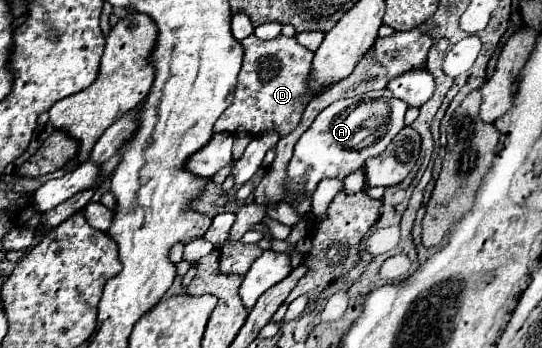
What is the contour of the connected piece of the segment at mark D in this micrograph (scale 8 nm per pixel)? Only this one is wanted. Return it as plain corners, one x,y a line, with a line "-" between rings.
254,34
242,40
244,46
244,64
238,74
238,86
234,90
234,102
230,108
218,118
214,124
216,132
278,132
280,136
288,136
302,118
304,108
324,92
312,90
308,78
312,74
312,52
300,46
294,38
278,36
274,40
260,40

